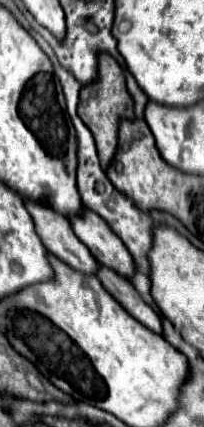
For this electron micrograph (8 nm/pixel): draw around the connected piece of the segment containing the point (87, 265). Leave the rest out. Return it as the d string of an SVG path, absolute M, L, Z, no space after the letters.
M26 201L26 209L34 219L38 237L54 257L58 257L62 263L68 263L68 267L80 273L96 275L98 261L74 235L72 225L64 219L64 215L58 215L56 211L48 209L48 205L38 205L34 201Z

